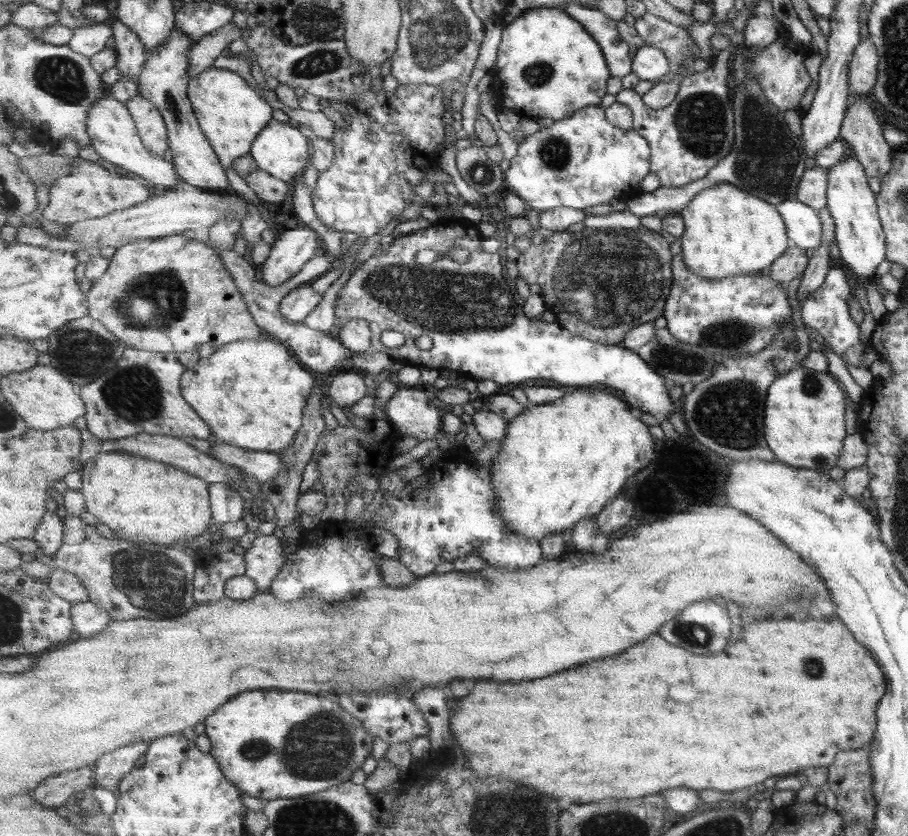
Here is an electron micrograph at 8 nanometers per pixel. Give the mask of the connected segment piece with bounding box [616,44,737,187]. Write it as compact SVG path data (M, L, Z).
M731 44L718 54L712 68L694 73L683 80L675 100L665 108L655 110L634 89L623 89L616 98L634 114L635 131L643 136L652 150L651 170L663 187L680 187L705 178L733 149L736 140L734 103L730 97L732 84L731 56L736 50Z

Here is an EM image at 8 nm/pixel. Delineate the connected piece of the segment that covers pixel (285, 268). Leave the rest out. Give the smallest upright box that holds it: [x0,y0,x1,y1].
[262,223,321,287]

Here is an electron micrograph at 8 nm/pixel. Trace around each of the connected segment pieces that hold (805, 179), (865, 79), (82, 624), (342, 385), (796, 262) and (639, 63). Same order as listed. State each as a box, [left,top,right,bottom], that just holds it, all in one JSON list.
[[794,166,826,212],[847,37,877,95],[72,601,113,639],[328,370,372,409],[768,243,808,286],[633,45,674,82]]

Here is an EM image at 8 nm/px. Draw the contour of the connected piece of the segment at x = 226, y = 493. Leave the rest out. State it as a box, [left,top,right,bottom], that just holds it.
[210,483,247,524]

